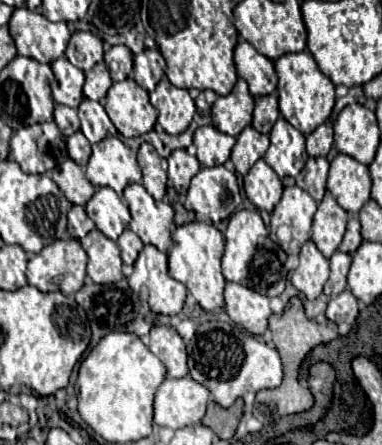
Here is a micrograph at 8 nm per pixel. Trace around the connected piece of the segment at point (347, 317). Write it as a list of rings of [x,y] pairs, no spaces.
[[[345,289],[337,297],[333,297],[329,301],[329,305],[327,305],[327,317],[333,323],[349,323],[349,325],[353,325],[357,315],[359,315],[357,299],[353,297],[353,293],[349,293],[349,289]]]

